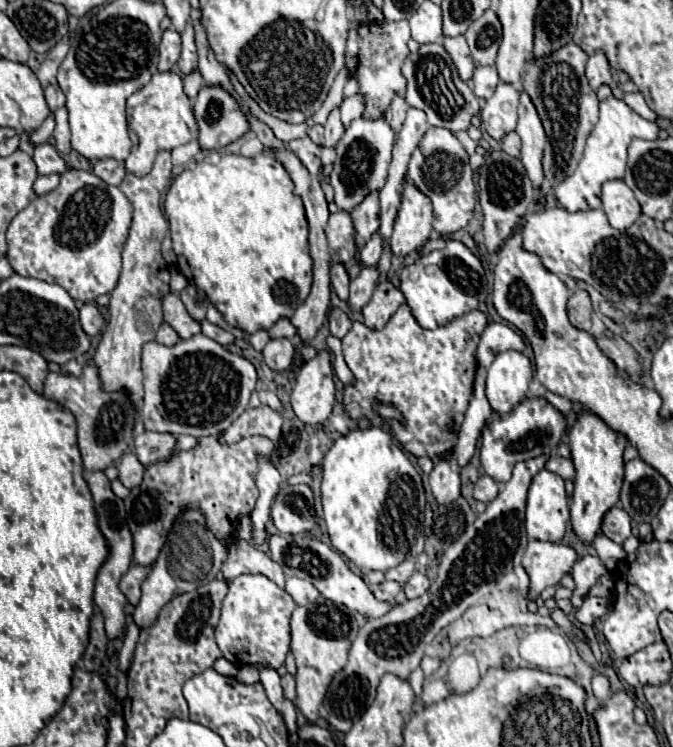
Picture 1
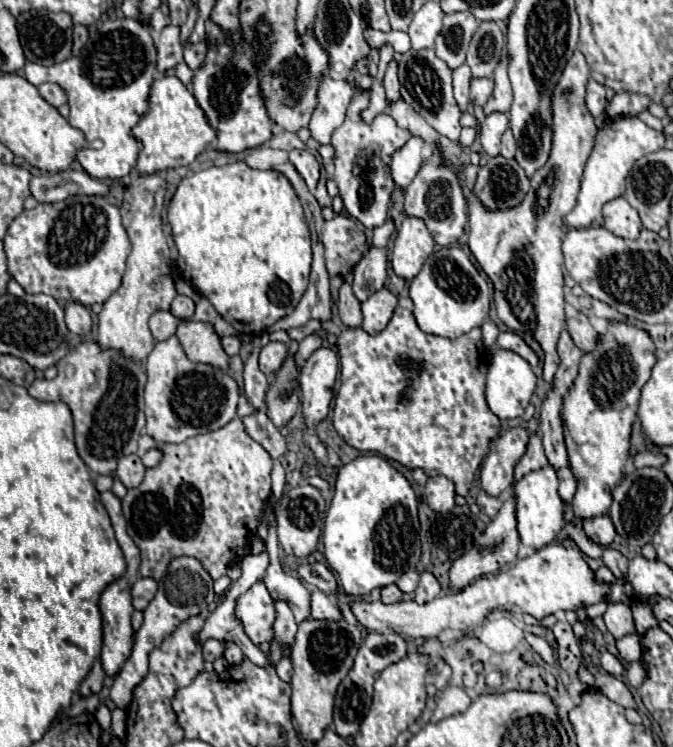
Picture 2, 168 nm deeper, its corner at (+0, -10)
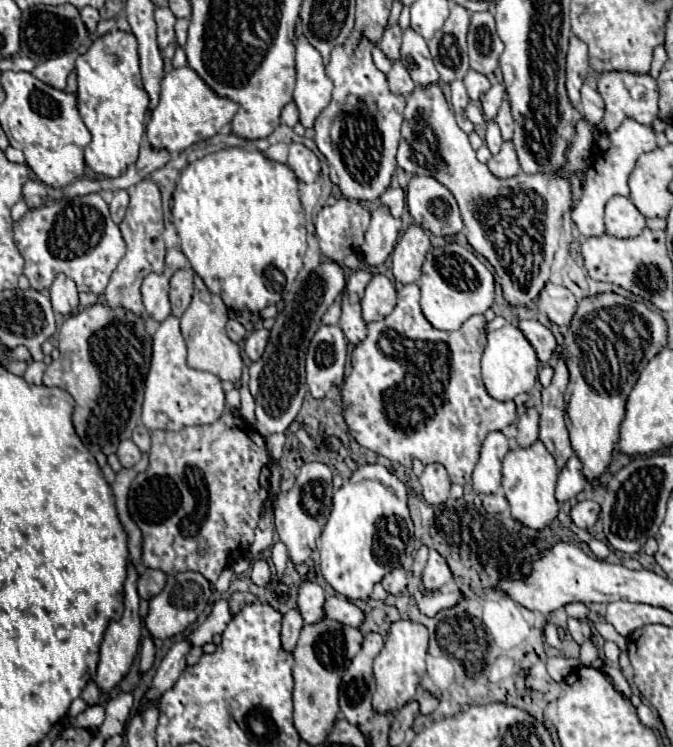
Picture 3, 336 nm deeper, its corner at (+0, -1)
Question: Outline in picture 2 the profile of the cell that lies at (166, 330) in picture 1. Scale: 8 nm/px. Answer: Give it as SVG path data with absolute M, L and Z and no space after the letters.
M156 312L152 318L150 318L150 330L152 330L152 336L156 342L160 340L168 340L168 336L172 336L176 332L176 326L178 326L178 318L174 318L170 312Z

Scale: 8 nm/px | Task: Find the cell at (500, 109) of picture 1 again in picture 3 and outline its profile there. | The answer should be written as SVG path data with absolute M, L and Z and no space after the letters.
M490 121L490 123L488 123L488 129L486 129L486 145L488 145L488 149L490 149L492 155L496 155L496 153L500 151L500 147L502 147L500 129L496 127L494 121Z

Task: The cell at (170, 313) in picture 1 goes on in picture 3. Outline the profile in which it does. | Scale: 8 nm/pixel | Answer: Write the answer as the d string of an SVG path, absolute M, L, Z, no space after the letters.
M196 275L194 285L196 285L196 289L194 289L192 301L190 301L188 309L184 311L184 315L180 317L182 337L184 337L186 347L188 347L188 365L192 369L214 373L220 381L230 381L236 385L240 381L244 363L240 357L240 345L232 343L226 335L228 309L222 303L222 299L218 295L214 295L198 275Z

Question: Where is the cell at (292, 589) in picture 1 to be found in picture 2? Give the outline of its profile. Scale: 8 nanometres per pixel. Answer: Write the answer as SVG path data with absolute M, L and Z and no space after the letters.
M318 590L310 594L310 618L318 620L338 620L340 610Z

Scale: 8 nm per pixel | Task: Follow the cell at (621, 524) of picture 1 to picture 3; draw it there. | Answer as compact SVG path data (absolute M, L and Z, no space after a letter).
M590 499L578 501L570 511L570 517L576 523L576 527L592 527L596 523L598 515L600 515L600 505Z

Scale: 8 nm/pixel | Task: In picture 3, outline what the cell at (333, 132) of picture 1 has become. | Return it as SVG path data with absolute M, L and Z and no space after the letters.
M300 23L296 27L296 89L294 103L300 111L300 123L312 127L314 119L326 109L332 99L332 81L324 73L322 55L304 39Z

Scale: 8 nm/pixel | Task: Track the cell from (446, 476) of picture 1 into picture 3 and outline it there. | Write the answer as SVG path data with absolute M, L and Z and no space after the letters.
M438 463L426 465L424 473L420 475L420 483L422 483L422 497L426 503L438 505L448 499L450 479L444 465L438 465Z

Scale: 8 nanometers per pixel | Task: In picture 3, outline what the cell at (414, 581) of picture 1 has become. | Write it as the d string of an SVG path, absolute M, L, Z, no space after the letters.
M430 549L428 565L422 573L422 583L428 589L440 589L442 585L452 583L452 571L450 571L446 559L436 549Z

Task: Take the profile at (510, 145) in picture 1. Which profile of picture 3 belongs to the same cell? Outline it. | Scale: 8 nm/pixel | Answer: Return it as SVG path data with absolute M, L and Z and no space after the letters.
M504 99L502 107L500 107L500 111L498 111L498 115L496 115L496 123L498 123L500 131L502 131L502 139L504 139L504 141L512 139L514 119L512 119L512 113L510 113L510 103L508 103L508 99Z

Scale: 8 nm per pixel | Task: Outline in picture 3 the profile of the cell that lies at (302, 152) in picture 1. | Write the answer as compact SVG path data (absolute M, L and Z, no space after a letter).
M292 143L290 145L288 167L304 183L314 183L320 177L320 161L318 161L318 157L302 143Z

